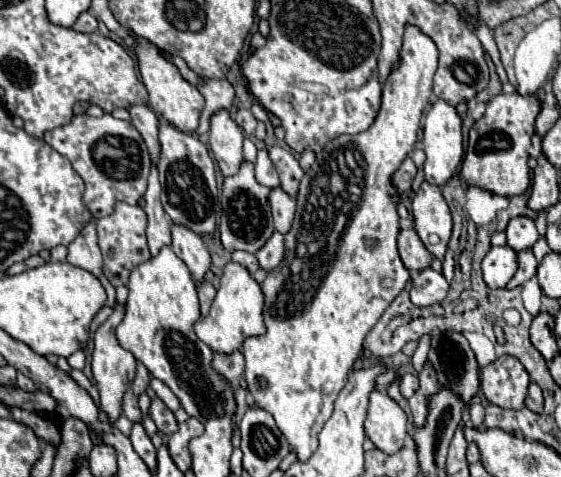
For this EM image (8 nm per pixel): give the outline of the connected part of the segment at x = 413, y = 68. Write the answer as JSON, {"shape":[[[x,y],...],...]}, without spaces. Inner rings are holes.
{"shape":[[[406,25],[406,33],[404,33],[404,41],[402,41],[402,53],[400,53],[400,61],[396,65],[396,69],[390,71],[390,77],[384,81],[382,85],[382,105],[380,105],[380,111],[374,119],[374,123],[358,133],[358,135],[342,135],[342,137],[336,137],[334,141],[326,143],[324,149],[320,153],[316,153],[316,161],[314,165],[304,173],[302,181],[300,181],[300,189],[298,189],[298,207],[296,207],[296,217],[294,217],[294,223],[290,227],[290,231],[286,233],[286,257],[282,265],[278,265],[278,269],[272,269],[266,277],[266,281],[262,283],[262,291],[264,291],[264,323],[266,323],[266,333],[262,337],[248,337],[242,345],[242,353],[246,357],[246,371],[244,371],[244,377],[246,377],[246,383],[248,383],[248,389],[250,393],[254,395],[256,399],[256,405],[266,409],[268,413],[272,413],[272,417],[276,419],[276,425],[282,429],[284,437],[288,439],[290,447],[296,451],[298,459],[300,461],[306,461],[314,449],[318,447],[318,433],[322,429],[322,425],[328,421],[328,417],[332,415],[332,405],[334,405],[334,399],[336,395],[340,393],[340,389],[346,385],[346,379],[348,379],[348,373],[352,369],[352,363],[356,361],[356,357],[362,353],[362,341],[364,337],[370,333],[370,329],[378,323],[378,319],[382,317],[384,309],[396,299],[396,295],[404,289],[406,281],[410,279],[410,273],[408,269],[402,265],[402,259],[398,255],[398,247],[396,247],[396,237],[398,237],[398,213],[396,213],[396,205],[402,201],[400,199],[400,193],[396,189],[396,185],[392,183],[392,177],[396,173],[396,169],[402,165],[402,161],[414,151],[416,143],[418,143],[418,133],[420,133],[420,121],[424,117],[424,109],[430,105],[430,99],[432,99],[432,79],[434,79],[434,73],[438,69],[438,47],[434,41],[430,41],[430,37],[426,37],[416,25]],[[382,275],[388,275],[392,279],[392,287],[390,289],[382,289],[380,285],[380,277]]]}

